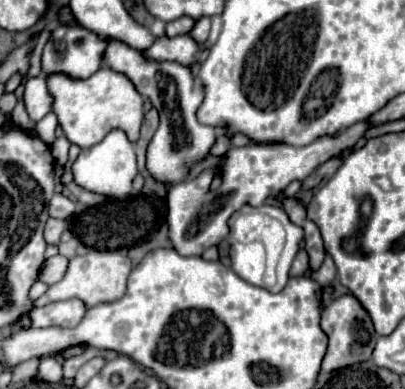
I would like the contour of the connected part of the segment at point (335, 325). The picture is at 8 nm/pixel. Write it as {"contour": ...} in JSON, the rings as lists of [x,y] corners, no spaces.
{"contour":[[[343,295],[339,299],[333,299],[321,313],[321,329],[329,337],[329,347],[321,363],[319,373],[331,373],[333,369],[345,369],[353,365],[355,361],[367,361],[371,359],[371,353],[375,349],[377,337],[371,325],[371,319],[367,311],[359,305],[359,301],[353,295]]]}

